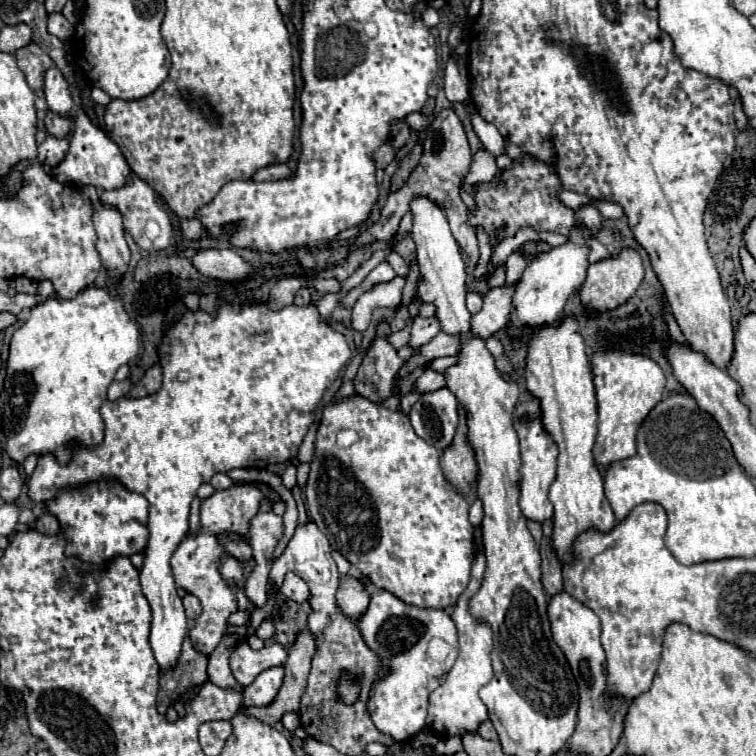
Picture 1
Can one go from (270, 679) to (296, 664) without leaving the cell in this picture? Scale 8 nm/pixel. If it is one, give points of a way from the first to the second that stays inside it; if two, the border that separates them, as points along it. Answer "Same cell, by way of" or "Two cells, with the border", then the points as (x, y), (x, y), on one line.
Two cells, with the border (244, 708), (252, 706), (266, 707), (273, 702), (283, 684), (284, 666)

